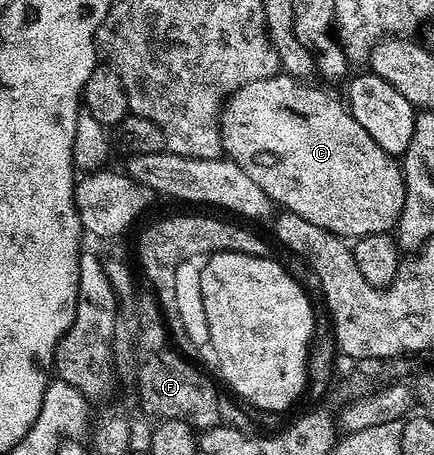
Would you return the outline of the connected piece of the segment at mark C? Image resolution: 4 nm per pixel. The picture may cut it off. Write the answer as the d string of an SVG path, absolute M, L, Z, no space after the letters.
M280 73L261 81L251 81L246 83L241 90L234 91L230 99L224 103L223 112L219 115L219 140L223 143L226 158L232 163L238 163L241 169L245 169L245 173L249 173L249 178L256 185L261 185L261 189L269 196L272 204L279 206L280 203L284 212L304 218L305 221L312 222L313 225L338 235L344 240L354 241L360 239L362 235L382 235L390 232L398 224L405 205L402 166L392 156L387 155L385 149L381 149L381 145L377 145L377 141L373 141L373 137L369 137L365 129L361 129L361 125L357 125L357 121L351 116L342 98L341 100L334 99L329 92L322 91L321 88L315 86L310 82L300 82L293 76Z

